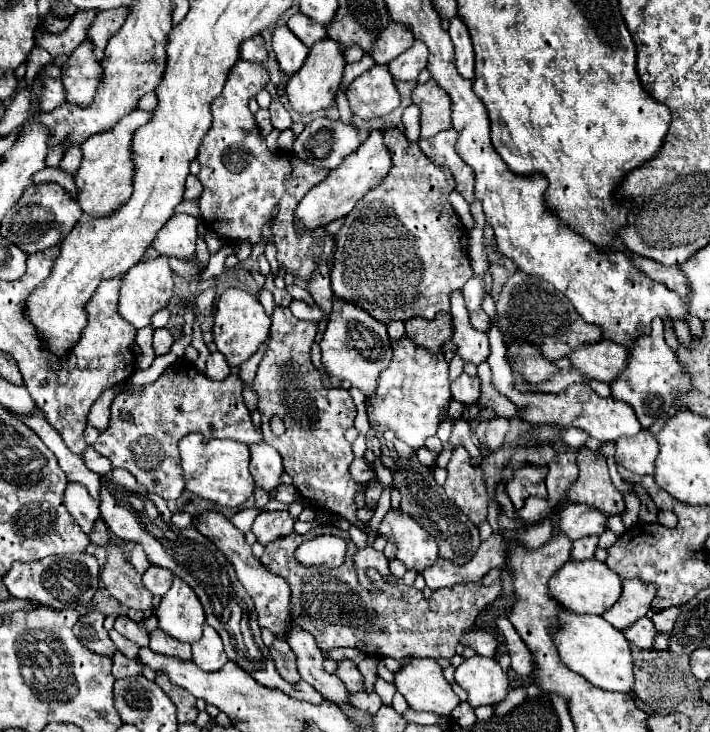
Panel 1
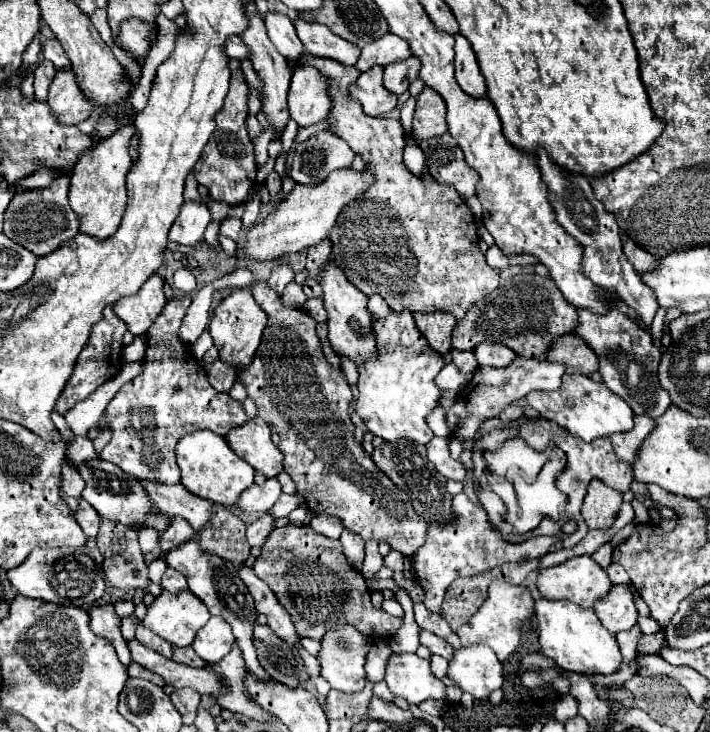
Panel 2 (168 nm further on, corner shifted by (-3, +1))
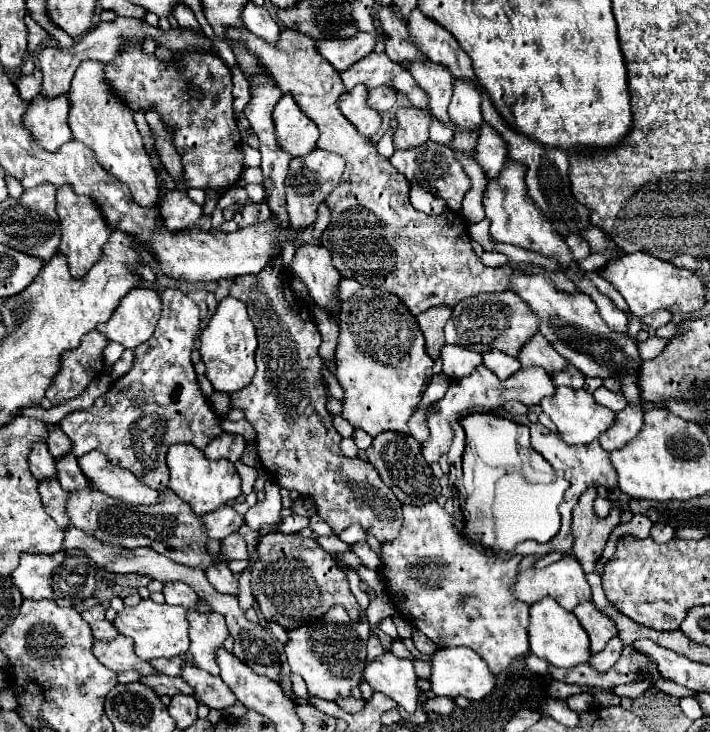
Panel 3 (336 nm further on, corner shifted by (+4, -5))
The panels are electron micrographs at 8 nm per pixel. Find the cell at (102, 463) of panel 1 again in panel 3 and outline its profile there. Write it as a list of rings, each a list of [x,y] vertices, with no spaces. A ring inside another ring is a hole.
[[[53,424],[53,428],[49,428],[49,440],[47,440],[47,448],[51,452],[51,456],[59,458],[71,452],[71,440],[67,440],[67,436],[63,434],[63,430],[59,426]]]

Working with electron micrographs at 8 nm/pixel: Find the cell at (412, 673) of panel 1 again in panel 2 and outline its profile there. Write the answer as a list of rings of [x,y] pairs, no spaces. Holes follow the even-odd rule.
[[[392,654],[386,666],[386,684],[392,694],[404,696],[408,704],[420,704],[424,700],[446,698],[444,684],[430,672],[430,660],[422,660],[416,654]]]

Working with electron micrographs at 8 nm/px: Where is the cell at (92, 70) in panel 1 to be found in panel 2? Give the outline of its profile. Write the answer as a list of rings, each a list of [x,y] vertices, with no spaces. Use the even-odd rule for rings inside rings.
[[[58,70],[48,92],[48,106],[52,110],[52,116],[66,126],[74,126],[78,122],[88,120],[92,114],[90,102],[82,98],[82,92],[78,90],[78,84],[74,82],[72,70]]]

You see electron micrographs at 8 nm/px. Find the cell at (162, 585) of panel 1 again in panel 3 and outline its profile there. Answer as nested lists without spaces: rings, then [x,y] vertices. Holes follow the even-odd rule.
[[[167,582],[163,586],[163,596],[165,596],[167,604],[179,604],[185,608],[193,608],[199,598],[197,592],[183,582]]]

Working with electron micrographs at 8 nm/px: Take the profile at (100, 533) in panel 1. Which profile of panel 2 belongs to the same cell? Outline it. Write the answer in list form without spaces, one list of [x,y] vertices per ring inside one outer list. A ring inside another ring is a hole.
[[[80,500],[78,502],[78,510],[74,512],[74,518],[76,518],[78,526],[84,530],[84,534],[88,538],[96,538],[98,526],[100,526],[100,516],[98,516],[98,512],[90,504]]]

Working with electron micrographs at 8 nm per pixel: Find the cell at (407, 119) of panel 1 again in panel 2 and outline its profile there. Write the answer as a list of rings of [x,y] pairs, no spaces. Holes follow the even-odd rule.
[[[410,140],[410,142],[406,144],[404,164],[406,164],[406,168],[408,168],[414,176],[422,178],[422,174],[424,174],[424,154],[422,154],[422,150],[418,148],[416,140]]]

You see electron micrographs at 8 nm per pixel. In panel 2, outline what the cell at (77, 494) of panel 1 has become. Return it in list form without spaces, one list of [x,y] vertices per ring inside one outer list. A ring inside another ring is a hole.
[[[62,462],[62,482],[60,482],[60,494],[62,500],[70,506],[70,510],[76,510],[80,492],[84,490],[84,480],[78,474],[76,466],[70,462]]]

